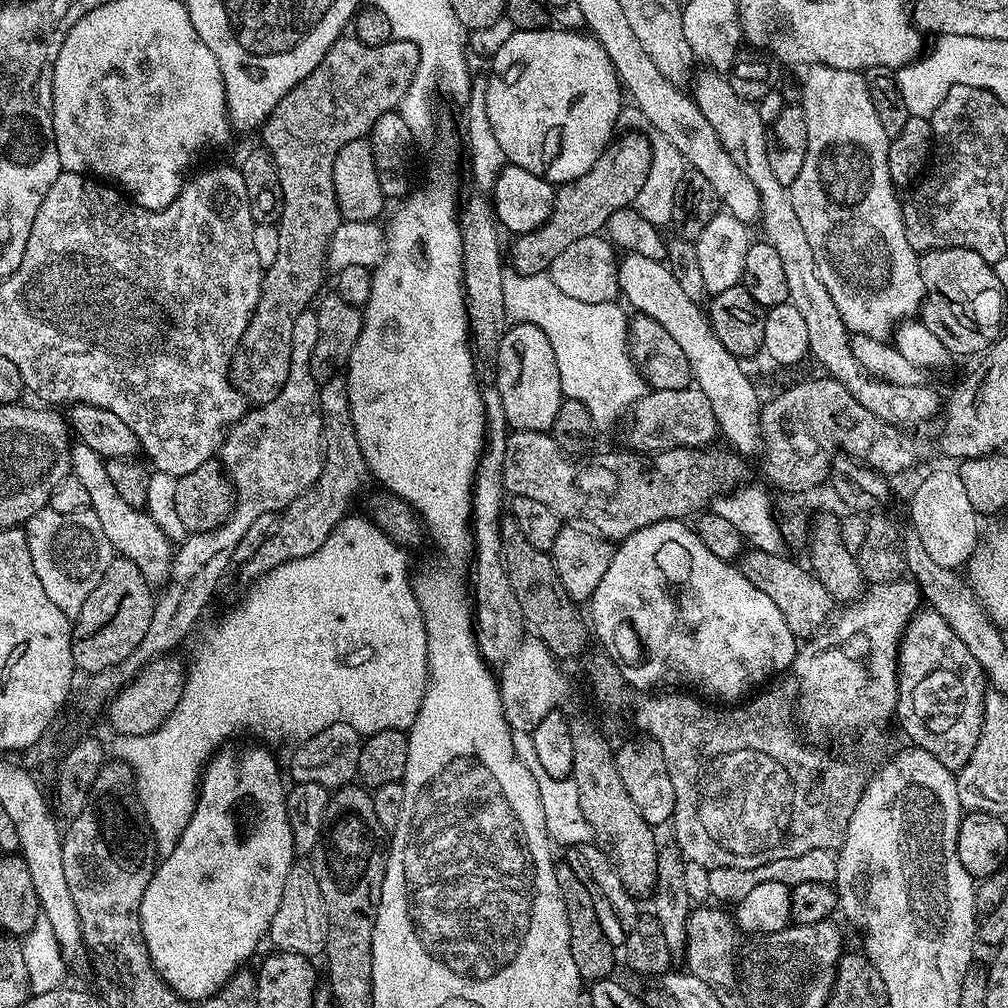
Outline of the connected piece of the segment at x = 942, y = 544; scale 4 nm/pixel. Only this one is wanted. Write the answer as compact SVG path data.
M936 470L924 477L915 488L910 500L909 525L918 534L926 554L938 566L959 569L977 551L979 515L967 497L966 486L962 483L959 471Z

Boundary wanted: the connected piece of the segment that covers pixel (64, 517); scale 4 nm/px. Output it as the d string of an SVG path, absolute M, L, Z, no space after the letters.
M47 507L38 510L38 514L34 514L26 521L26 531L30 558L34 558L34 571L38 574L38 579L42 581L46 595L50 598L50 602L54 602L54 606L58 606L58 610L62 610L62 614L75 618L82 610L86 598L90 598L90 590L94 590L94 586L102 582L102 574L106 574L114 558L110 538L106 538L105 532L102 531L98 514L94 514L91 507L70 514L62 514L58 510Z

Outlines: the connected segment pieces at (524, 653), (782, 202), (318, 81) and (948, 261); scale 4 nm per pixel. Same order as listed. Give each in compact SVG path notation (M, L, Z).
M525 638L516 648L511 661L503 665L501 672L504 673L498 676L500 697L506 722L513 731L532 733L534 726L538 726L538 722L542 722L542 718L559 705L556 703L564 696L564 676L556 664L559 664L557 657L539 638Z
M709 68L699 70L697 75L696 73L693 75L692 83L694 82L694 86L690 88L690 95L695 100L698 110L702 110L702 114L706 114L706 122L710 122L710 126L714 126L722 146L730 154L730 158L734 158L738 170L742 170L742 174L746 174L746 178L750 178L750 182L754 184L754 190L758 190L760 195L759 223L764 224L764 232L768 235L765 236L767 243L772 244L774 250L778 250L778 254L782 257L782 271L786 274L788 299L802 313L802 318L806 318L806 338L808 339L809 353L813 357L816 355L817 362L824 367L821 369L833 380L842 382L842 386L846 386L846 390L850 390L850 394L854 394L854 399L861 406L866 406L866 410L870 410L870 414L874 414L874 418L885 420L887 424L905 426L904 424L920 424L923 420L930 419L935 412L939 413L942 408L942 396L939 396L934 389L927 388L924 382L914 385L895 385L892 381L869 376L867 370L859 364L858 358L852 353L852 337L848 327L842 322L842 316L838 314L838 306L834 306L834 298L830 298L826 286L822 286L822 278L818 278L818 270L814 266L814 250L810 250L806 230L802 230L802 222L798 222L798 214L794 214L789 189L782 182L778 182L778 177L771 170L770 154L768 153L769 129L759 118L757 105L746 98L738 98L738 94L734 94L734 88L730 86L723 73L715 72Z
M345 34L334 42L334 46L330 46L330 50L326 50L322 62L318 62L318 66L314 66L314 70L310 70L310 74L306 74L306 78L302 78L302 82L298 82L298 86L294 86L294 90L290 90L290 94L286 94L264 119L262 144L272 153L272 161L276 164L284 205L276 224L280 239L278 258L274 258L270 267L263 269L260 297L232 359L232 385L253 405L259 406L278 398L282 386L286 386L286 378L290 374L290 338L294 334L294 321L298 319L298 314L309 311L310 305L322 292L320 287L324 284L328 247L342 221L338 198L334 194L334 158L346 142L365 139L382 114L399 109L419 61L418 46L414 46L414 42L393 38L382 46L366 46L361 40Z
M934 248L931 252L923 253L920 256L920 273L922 274L922 282L924 283L924 303L920 305L919 319L924 321L926 330L931 330L944 343L946 350L953 357L972 355L975 357L977 354L983 353L988 345L997 340L1002 332L1000 323L1004 320L1004 296L1006 296L1006 289L998 282L995 267L984 260L982 254L974 254L974 250L966 250L965 248Z

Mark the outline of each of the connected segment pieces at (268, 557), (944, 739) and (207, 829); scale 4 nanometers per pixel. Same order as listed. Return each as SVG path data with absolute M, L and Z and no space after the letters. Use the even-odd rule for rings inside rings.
M343 375L331 376L325 384L319 385L320 417L322 418L322 438L324 439L324 465L322 474L312 487L305 490L290 506L279 513L274 534L262 542L262 550L254 554L245 564L239 565L240 576L247 582L269 572L272 568L290 562L294 558L306 558L330 538L330 534L344 517L349 515L352 499L370 480L368 463L358 446L358 434L354 430L352 411L348 405L348 382Z
M931 610L917 611L911 622L904 628L900 638L900 653L896 656L896 681L898 682L898 698L896 699L895 719L900 720L904 732L917 748L926 750L942 762L954 774L959 772L966 762L970 762L970 754L974 754L974 746L978 746L978 734L982 730L984 717L984 693L986 677L974 654L966 650L966 642L950 630L946 618Z
M225 746L209 760L208 765L204 767L204 774L200 777L200 791L196 797L196 805L194 806L194 814L190 818L190 822L186 826L186 830L182 830L182 838L178 838L178 846L174 846L174 850L170 855L163 857L156 865L156 873L150 878L150 886L146 886L146 890L142 894L142 906L140 907L140 921L142 922L142 934L146 938L146 950L150 954L150 962L154 966L154 970L158 970L160 977L168 983L170 990L174 990L183 1000L205 1000L213 996L220 988L223 988L231 976L238 971L239 968L245 967L249 963L248 959L256 952L256 947L268 935L270 926L274 922L274 914L278 914L278 902L282 900L282 886L286 884L286 874L293 868L294 861L297 859L294 850L294 834L290 834L290 818L286 818L286 783L280 777L280 768L276 765L276 760L271 756L269 749L264 746L256 746L260 748L231 748Z

